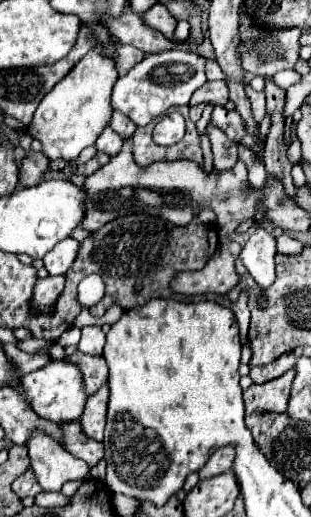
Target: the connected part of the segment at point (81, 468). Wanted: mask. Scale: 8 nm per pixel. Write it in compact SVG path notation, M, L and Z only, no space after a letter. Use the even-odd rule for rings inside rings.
M37 431L27 443L31 469L43 491L61 491L61 485L69 479L83 479L89 473L89 465L61 445L57 445L49 435Z

